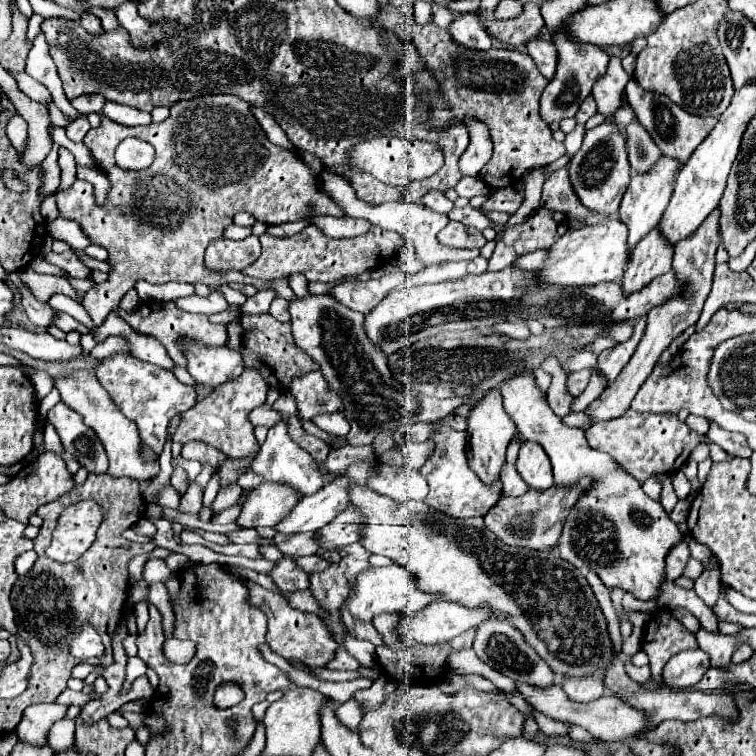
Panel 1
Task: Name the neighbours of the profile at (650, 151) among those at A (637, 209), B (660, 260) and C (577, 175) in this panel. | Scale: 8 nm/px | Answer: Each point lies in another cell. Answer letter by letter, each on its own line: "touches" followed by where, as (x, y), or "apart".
A: touches (649, 167)
B: apart
C: touches (626, 151)

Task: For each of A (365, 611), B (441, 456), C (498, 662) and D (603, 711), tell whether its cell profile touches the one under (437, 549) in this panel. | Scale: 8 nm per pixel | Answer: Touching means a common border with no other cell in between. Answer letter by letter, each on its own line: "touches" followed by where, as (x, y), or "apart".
A: touches (416, 580)
B: touches (450, 515)
C: touches (531, 646)
D: touches (632, 705)

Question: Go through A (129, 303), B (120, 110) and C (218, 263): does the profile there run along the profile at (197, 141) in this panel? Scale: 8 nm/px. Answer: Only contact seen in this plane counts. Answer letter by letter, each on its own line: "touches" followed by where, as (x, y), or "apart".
A: touches (123, 295)
B: touches (125, 125)
C: touches (213, 271)

